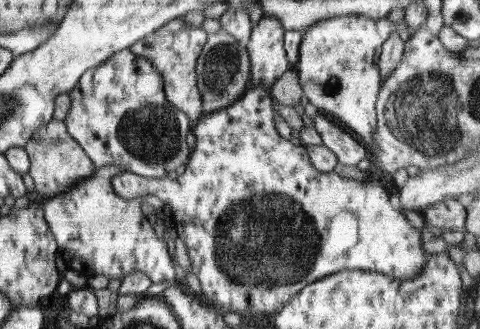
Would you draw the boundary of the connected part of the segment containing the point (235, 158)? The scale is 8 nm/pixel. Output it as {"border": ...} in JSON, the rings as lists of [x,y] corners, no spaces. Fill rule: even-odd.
{"border":[[[259,83],[257,87],[248,87],[243,96],[236,100],[232,105],[204,115],[201,120],[193,127],[193,133],[196,137],[194,148],[189,155],[186,171],[176,179],[141,177],[132,173],[115,173],[111,179],[111,185],[114,192],[123,199],[135,200],[143,198],[149,194],[158,197],[164,204],[168,204],[171,209],[171,219],[173,227],[178,233],[186,249],[188,250],[191,261],[192,272],[198,277],[202,293],[210,299],[214,305],[226,307],[228,311],[248,311],[254,309],[258,313],[274,313],[282,310],[290,299],[294,298],[304,286],[310,285],[326,277],[338,273],[342,270],[366,270],[391,275],[396,279],[411,279],[419,275],[425,267],[426,251],[422,249],[422,231],[416,229],[407,221],[405,215],[396,207],[395,197],[388,195],[388,189],[380,187],[378,181],[365,183],[364,181],[342,178],[334,171],[322,173],[310,164],[309,155],[305,145],[294,145],[290,140],[280,136],[274,127],[274,110],[272,107],[272,98],[267,93],[267,89]]]}

